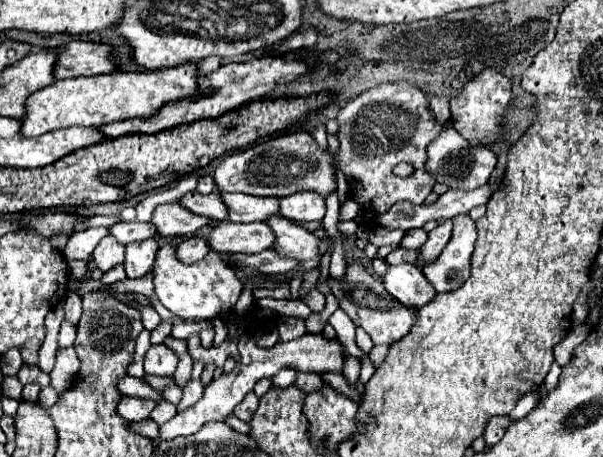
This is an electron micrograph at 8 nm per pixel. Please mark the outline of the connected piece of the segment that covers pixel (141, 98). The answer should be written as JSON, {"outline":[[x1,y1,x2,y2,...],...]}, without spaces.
{"outline":[[193,62,145,70,145,72,109,72,89,78,55,80,53,84,33,92,25,100,25,118,21,118,21,134,25,138,45,134,69,126,103,126,127,118,149,118,167,102,175,102,197,92,197,68]]}

